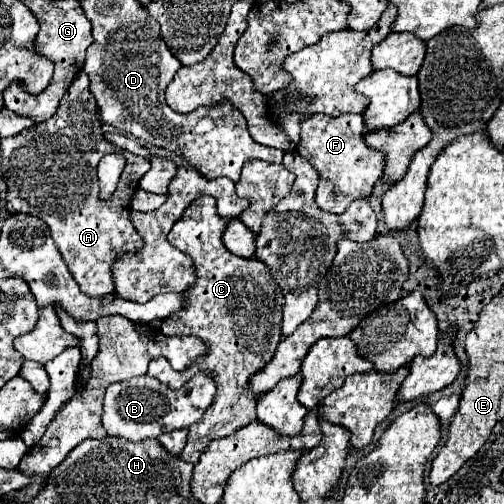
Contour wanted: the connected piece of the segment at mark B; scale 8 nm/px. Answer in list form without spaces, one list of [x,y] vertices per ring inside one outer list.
[[[198,371],[184,387],[172,391],[154,377],[142,375],[128,381],[112,383],[104,397],[104,413],[102,425],[110,437],[128,439],[128,441],[144,441],[156,439],[162,433],[172,429],[188,429],[194,425],[204,411],[210,407],[216,395],[216,383],[210,371]]]

